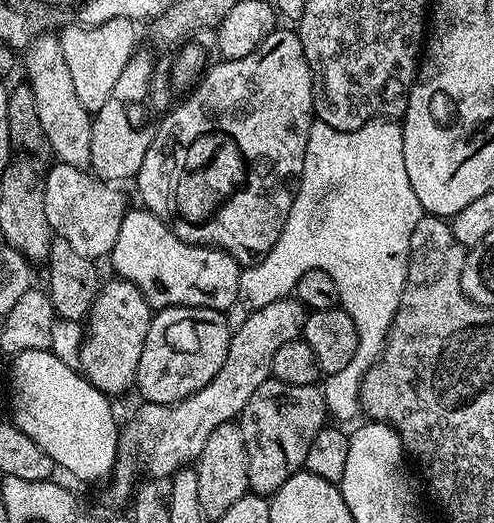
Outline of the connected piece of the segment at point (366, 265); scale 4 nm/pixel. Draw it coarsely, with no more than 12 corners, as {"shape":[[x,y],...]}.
{"shape":[[402,126],[311,128],[281,237],[243,271],[251,311],[313,269],[345,284],[359,349],[333,415],[403,305],[425,203]]}

